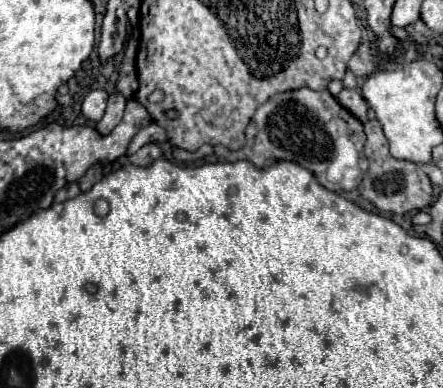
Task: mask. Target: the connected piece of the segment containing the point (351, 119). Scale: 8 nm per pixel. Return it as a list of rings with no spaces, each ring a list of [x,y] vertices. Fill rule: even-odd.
[[[297,88],[297,90],[275,94],[257,108],[245,130],[245,138],[247,138],[245,146],[235,154],[235,158],[227,158],[227,160],[245,158],[253,162],[257,168],[269,166],[275,160],[291,160],[311,170],[325,188],[339,192],[345,190],[343,184],[331,184],[325,178],[333,142],[339,136],[351,138],[355,148],[363,154],[363,144],[365,144],[363,124],[347,108],[343,108],[327,88],[325,90]]]

